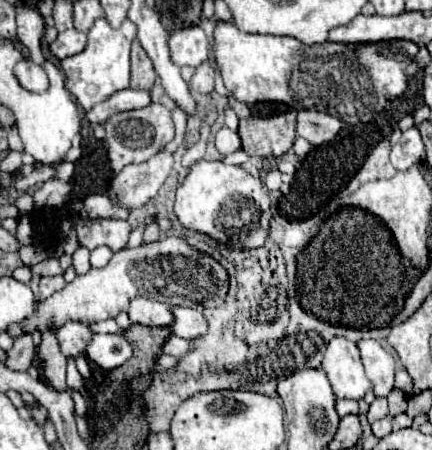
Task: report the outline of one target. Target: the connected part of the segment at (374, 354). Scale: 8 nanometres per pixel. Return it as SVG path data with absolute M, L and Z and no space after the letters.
M361 340L357 342L361 360L365 366L365 372L369 380L373 382L375 396L389 396L389 392L395 388L395 360L393 356L381 348L375 340Z

